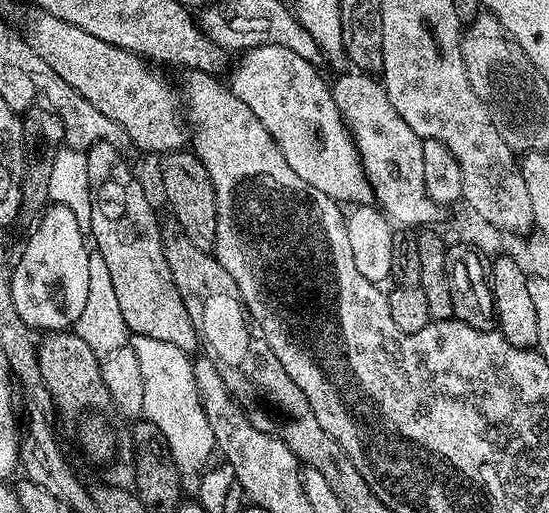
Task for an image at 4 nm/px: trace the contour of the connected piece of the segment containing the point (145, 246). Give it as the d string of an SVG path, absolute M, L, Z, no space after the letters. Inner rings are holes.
M98 141L85 150L91 191L91 229L96 251L108 263L112 288L120 303L120 312L131 334L148 339L164 339L188 355L199 352L198 332L176 291L172 271L164 259L162 225L154 214L154 205L146 198L146 189L134 178L130 165L113 141Z

